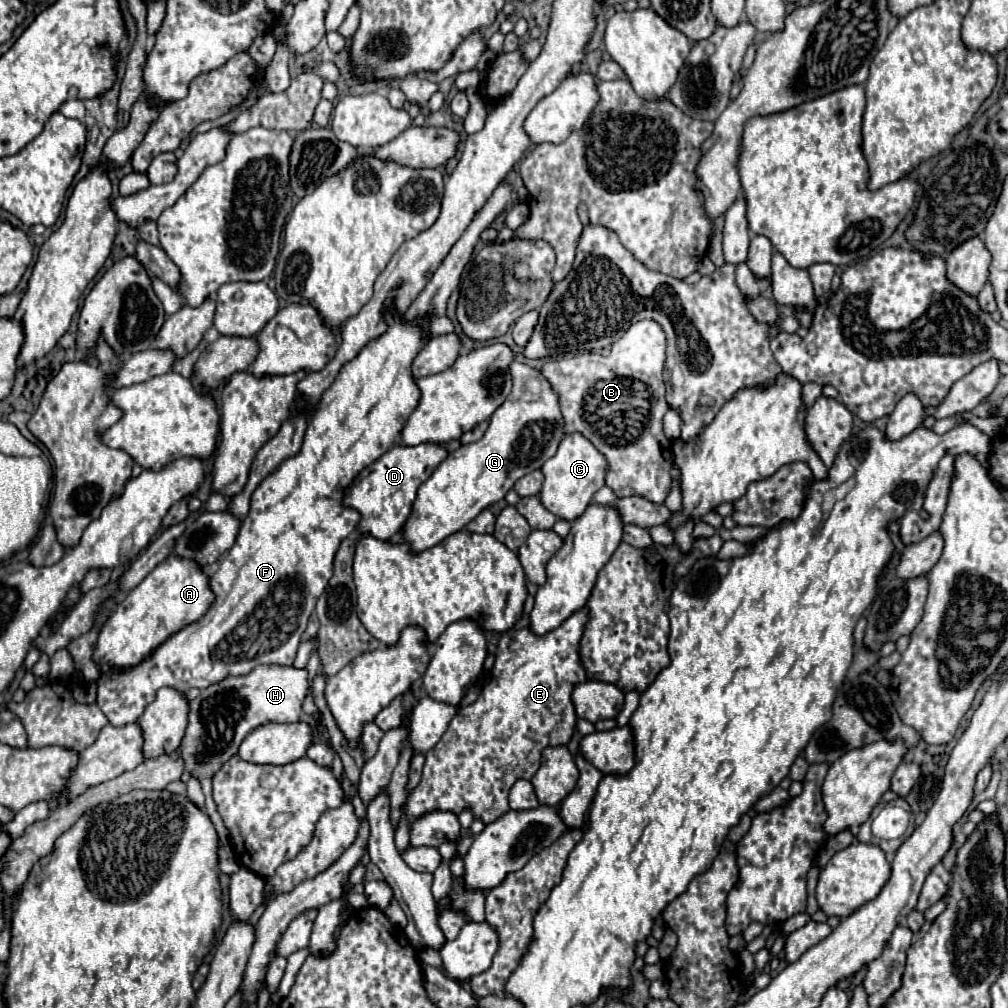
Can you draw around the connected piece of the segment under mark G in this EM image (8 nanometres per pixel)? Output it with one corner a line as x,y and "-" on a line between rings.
518,361
510,365
510,373
514,379
514,387
506,397
506,401
492,413
490,425
482,435
482,439
470,445
460,445
438,465
438,469
430,475
430,479
420,485
412,515
404,525
404,541
412,545
414,553
434,547
448,535
464,529
466,523
470,523
482,509
504,499
504,495
514,487
514,483
526,473
540,469
556,453
560,441
564,439
566,433
564,433
562,413
558,409
558,393
550,389
550,381
546,381
546,377
542,377
540,371

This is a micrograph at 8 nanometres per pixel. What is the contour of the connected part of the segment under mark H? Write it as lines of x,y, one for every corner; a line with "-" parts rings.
256,665
246,677
226,677
226,681
218,681
190,701
190,721
186,735
182,739
182,759
186,763
186,769
192,773
192,777
200,779
202,791
206,795
206,801
212,803
212,777
214,773
238,753
238,747
242,739
258,725
264,725
268,721
274,723
294,723
300,719
302,713
302,703
304,697
310,691
310,679
308,679
308,669
296,669
292,665

